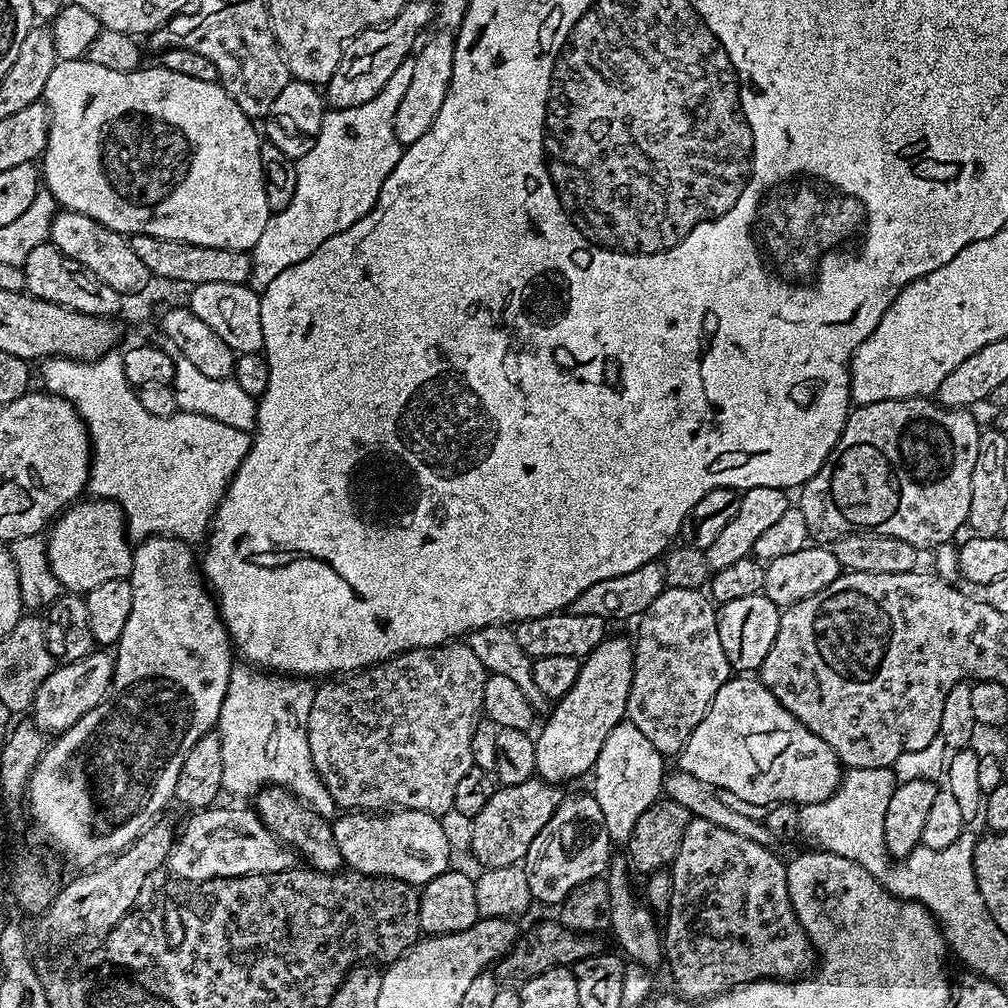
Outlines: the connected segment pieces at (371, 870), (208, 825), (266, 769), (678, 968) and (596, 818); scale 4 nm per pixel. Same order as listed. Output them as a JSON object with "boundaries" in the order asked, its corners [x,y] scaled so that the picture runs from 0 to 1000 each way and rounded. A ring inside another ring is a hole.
{"boundaries":[[[[406,802],[389,804],[384,808],[353,804],[338,809],[329,817],[329,826],[341,857],[348,864],[358,865],[360,869],[386,869],[410,879],[420,879],[446,861],[444,852],[448,849],[448,841],[444,838],[440,815],[426,806]]],[[[211,800],[188,809],[190,811],[187,818],[178,822],[165,858],[166,864],[171,864],[175,873],[200,875],[212,871],[283,865],[295,856],[295,846],[279,837],[253,805],[218,801]]],[[[242,657],[231,662],[216,719],[223,787],[250,792],[258,783],[267,780],[285,782],[316,810],[334,809],[331,792],[314,768],[308,748],[306,717],[313,688],[311,676],[306,673],[263,669]],[[258,690],[262,690],[262,695],[258,695]]],[[[688,812],[685,819],[681,819],[681,827],[677,827],[677,839],[673,839],[673,847],[665,858],[667,870],[667,886],[661,912],[657,917],[658,951],[667,963],[667,972],[671,975],[670,983],[676,989],[688,994],[697,994],[703,988],[712,988],[723,980],[731,980],[733,976],[743,976],[749,972],[790,972],[797,970],[807,963],[812,952],[812,945],[807,940],[800,923],[792,915],[790,901],[784,895],[782,886],[782,863],[772,850],[766,846],[765,840],[744,835],[744,831],[736,831],[736,827],[728,827],[728,823],[716,823],[716,819],[708,819],[708,815],[700,815]]],[[[564,789],[556,797],[554,804],[550,804],[550,812],[546,812],[546,815],[534,823],[534,831],[526,835],[526,843],[522,843],[520,848],[518,860],[529,894],[537,893],[540,897],[554,899],[565,887],[565,883],[569,883],[569,879],[598,870],[604,864],[603,844],[608,841],[597,803],[589,790]]]]}

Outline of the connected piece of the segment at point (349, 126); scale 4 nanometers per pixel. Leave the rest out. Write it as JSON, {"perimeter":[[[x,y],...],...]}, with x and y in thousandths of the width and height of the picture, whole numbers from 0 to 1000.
{"perimeter":[[[406,58],[391,69],[391,74],[379,89],[367,101],[359,101],[359,105],[350,107],[334,107],[322,110],[321,120],[317,126],[315,137],[308,149],[297,159],[294,165],[294,184],[292,196],[288,204],[279,210],[271,210],[264,220],[264,228],[260,228],[260,236],[248,248],[250,256],[249,285],[261,288],[280,268],[300,260],[300,256],[308,256],[323,236],[331,236],[331,232],[339,232],[339,228],[347,228],[355,216],[359,216],[375,200],[375,192],[379,188],[379,181],[387,177],[387,169],[395,165],[395,157],[399,144],[391,133],[391,113],[395,113],[395,101],[399,101],[399,93],[403,93],[403,85],[411,74],[411,59]]]}

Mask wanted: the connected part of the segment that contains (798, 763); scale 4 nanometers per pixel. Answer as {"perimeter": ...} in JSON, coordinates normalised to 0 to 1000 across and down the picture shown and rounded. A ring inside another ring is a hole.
{"perimeter":[[[723,673],[708,688],[701,708],[692,716],[688,728],[681,736],[681,740],[673,751],[674,765],[688,768],[688,772],[696,772],[696,776],[707,778],[710,783],[724,784],[739,796],[765,800],[768,798],[811,798],[829,787],[833,778],[835,759],[812,728],[808,728],[758,679],[750,673]]]}

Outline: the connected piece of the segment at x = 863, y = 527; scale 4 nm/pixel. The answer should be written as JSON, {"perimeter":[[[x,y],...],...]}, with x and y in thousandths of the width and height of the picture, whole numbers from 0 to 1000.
{"perimeter":[[[908,393],[898,397],[880,397],[846,404],[841,410],[841,418],[837,421],[831,438],[823,446],[819,458],[812,466],[812,470],[805,472],[793,485],[792,502],[796,506],[796,514],[800,514],[802,531],[810,538],[824,538],[832,536],[834,532],[842,532],[845,528],[870,528],[883,534],[895,534],[895,538],[903,538],[910,546],[928,546],[934,540],[939,540],[945,535],[944,531],[960,519],[962,510],[962,474],[966,471],[966,457],[970,454],[970,435],[973,422],[968,422],[963,408],[955,405],[938,405],[936,401],[925,395]]]}

